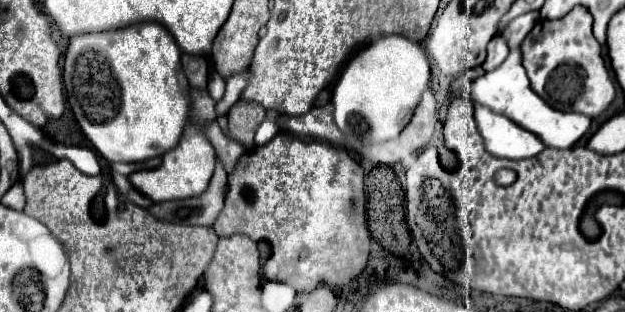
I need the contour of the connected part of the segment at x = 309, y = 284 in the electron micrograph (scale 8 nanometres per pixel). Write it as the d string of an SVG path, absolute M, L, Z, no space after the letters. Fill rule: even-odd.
M279 133L277 137L273 137L267 145L255 147L253 151L249 151L245 155L245 161L241 159L233 173L229 173L229 187L227 187L227 197L225 197L225 207L219 213L217 221L213 223L213 229L219 237L227 237L233 233L243 233L249 235L253 241L267 241L271 245L271 257L267 259L267 263L263 265L263 275L267 281L279 281L279 283L287 283L291 285L297 293L311 293L319 283L327 283L331 287L341 287L351 283L367 265L369 259L369 251L371 251L371 239L369 239L369 231L367 231L367 223L365 223L365 171L363 167L347 153L347 149L343 147L335 147L327 141L317 141L317 139L299 139L293 137L289 133Z

